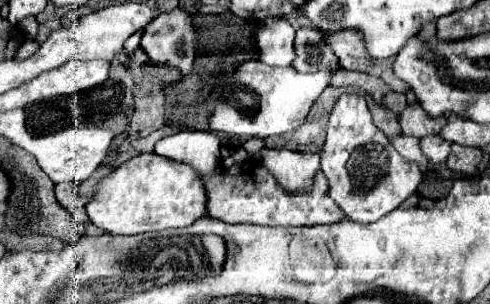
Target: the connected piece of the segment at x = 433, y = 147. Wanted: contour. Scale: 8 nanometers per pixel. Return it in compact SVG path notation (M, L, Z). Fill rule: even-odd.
M440 135L422 137L420 139L420 149L428 157L428 161L434 165L434 163L444 163L446 161L446 157L450 153L450 143L444 141Z

